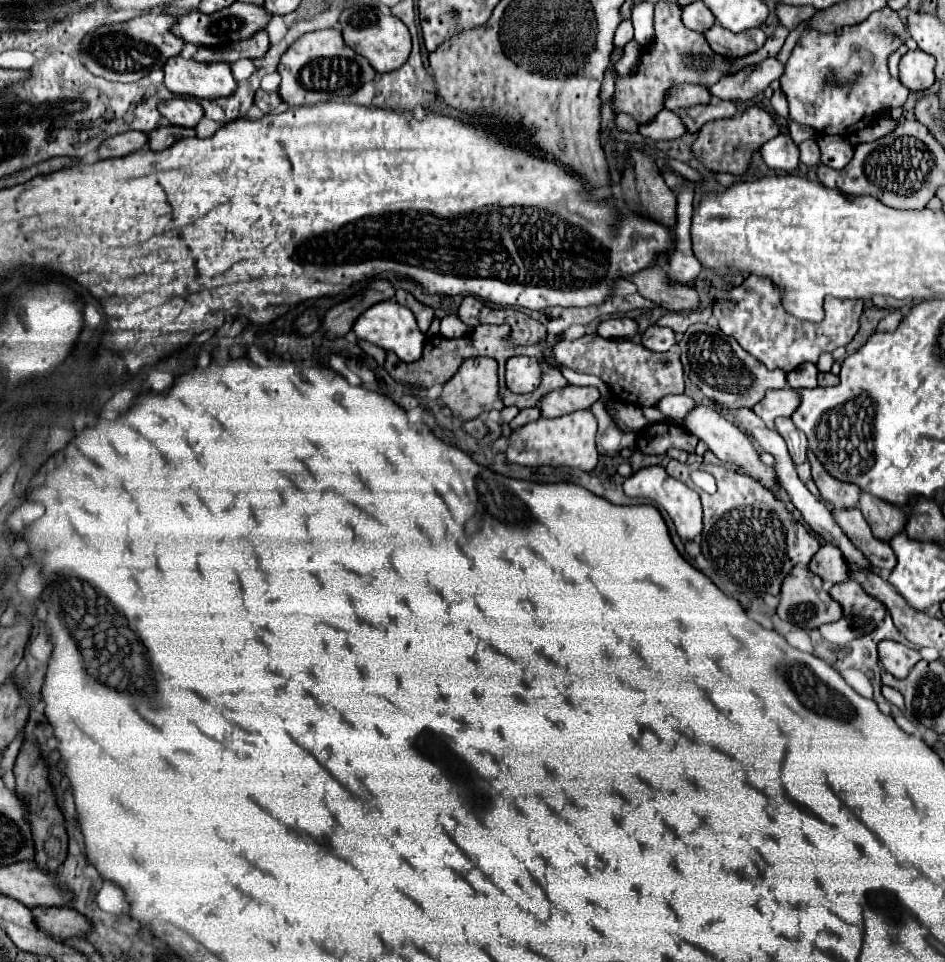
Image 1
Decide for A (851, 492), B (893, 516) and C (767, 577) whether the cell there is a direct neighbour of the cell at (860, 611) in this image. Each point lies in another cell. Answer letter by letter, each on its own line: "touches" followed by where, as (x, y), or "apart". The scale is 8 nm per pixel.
A: apart
B: apart
C: apart

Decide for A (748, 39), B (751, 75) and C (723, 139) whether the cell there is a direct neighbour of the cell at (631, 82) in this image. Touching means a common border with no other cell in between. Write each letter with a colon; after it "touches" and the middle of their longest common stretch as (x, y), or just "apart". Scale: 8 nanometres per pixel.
A: touches (713, 50)
B: touches (718, 80)
C: apart

